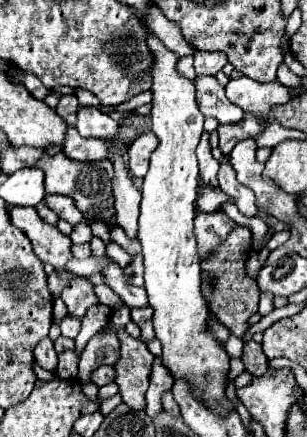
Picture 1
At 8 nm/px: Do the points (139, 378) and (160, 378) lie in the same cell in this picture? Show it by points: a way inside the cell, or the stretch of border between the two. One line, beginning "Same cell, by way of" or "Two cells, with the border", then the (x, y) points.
Two cells, with the border (145, 410), (147, 408), (146, 394), (150, 385), (150, 378), (152, 368), (154, 367), (155, 357)

